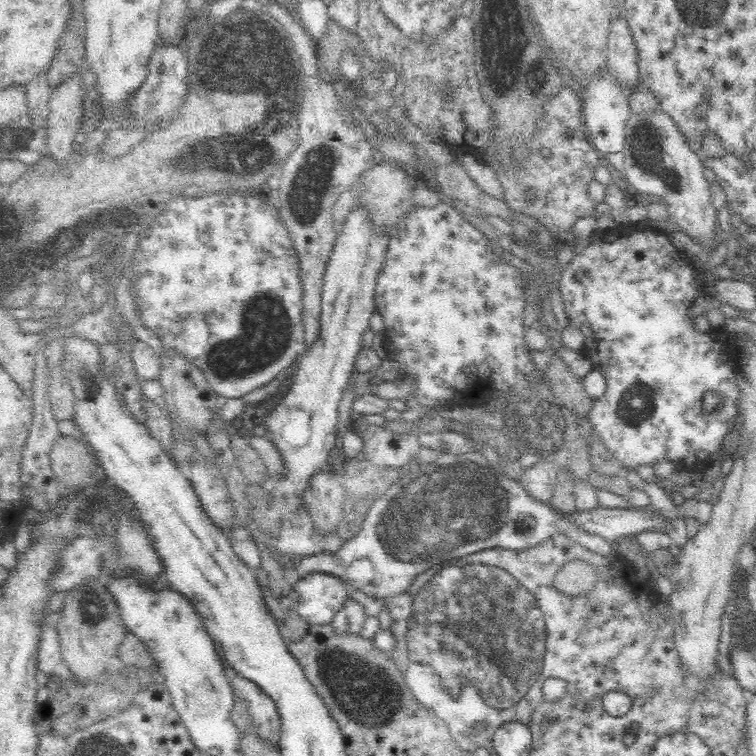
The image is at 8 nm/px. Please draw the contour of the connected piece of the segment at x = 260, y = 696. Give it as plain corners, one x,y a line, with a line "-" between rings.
228,665
227,672
233,681
235,692
239,692
243,698
250,700
258,731
265,738
274,743
279,743
283,724
282,715
280,715
280,709
278,709
277,703
272,699
272,696
259,688
254,682
236,677
230,671

